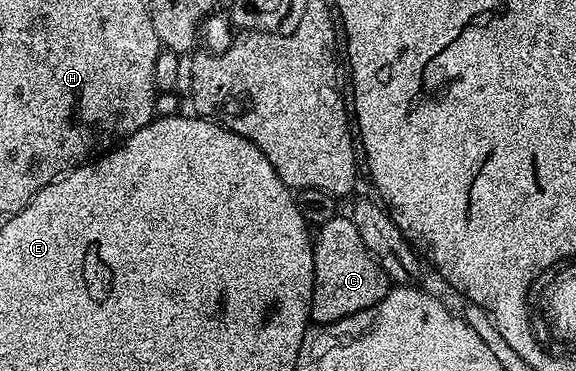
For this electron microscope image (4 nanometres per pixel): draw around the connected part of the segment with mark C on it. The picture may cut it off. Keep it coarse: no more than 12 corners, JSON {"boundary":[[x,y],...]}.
{"boundary":[[351,217],[319,226],[313,323],[377,306],[390,279]]}

